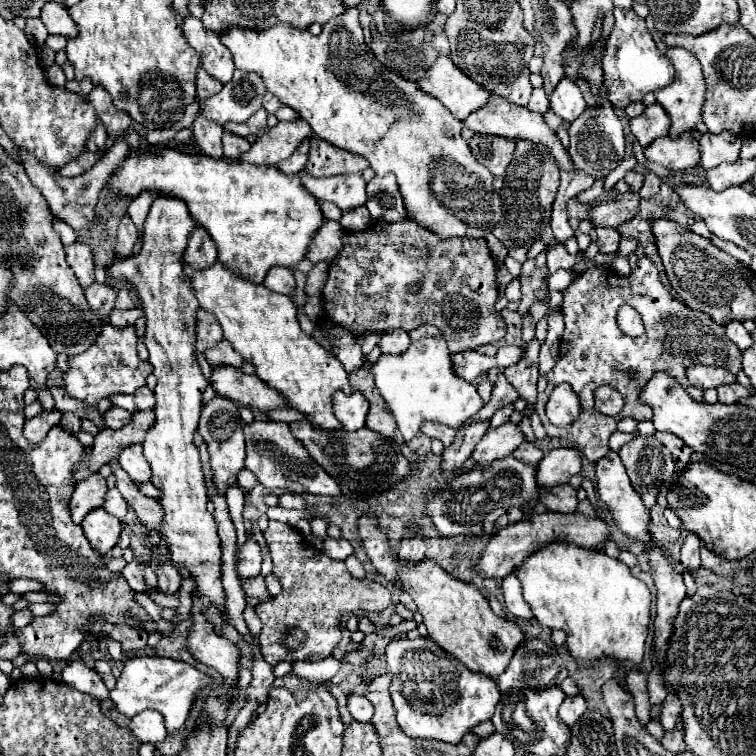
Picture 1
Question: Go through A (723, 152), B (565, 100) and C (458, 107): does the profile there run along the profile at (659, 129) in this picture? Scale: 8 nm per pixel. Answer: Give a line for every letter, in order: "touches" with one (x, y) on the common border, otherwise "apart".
A: apart
B: apart
C: apart

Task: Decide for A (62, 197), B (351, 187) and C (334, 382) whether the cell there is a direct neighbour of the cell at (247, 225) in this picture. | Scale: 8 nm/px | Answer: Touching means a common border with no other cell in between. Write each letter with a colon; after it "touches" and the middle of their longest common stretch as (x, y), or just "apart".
A: touches (119, 166)
B: touches (307, 189)
C: touches (237, 274)

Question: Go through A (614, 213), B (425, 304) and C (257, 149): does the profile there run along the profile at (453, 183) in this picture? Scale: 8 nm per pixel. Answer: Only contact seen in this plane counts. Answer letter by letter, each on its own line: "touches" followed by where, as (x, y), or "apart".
A: apart
B: touches (443, 237)
C: touches (307, 123)

